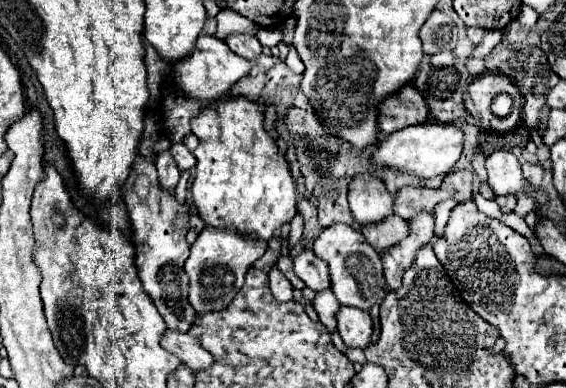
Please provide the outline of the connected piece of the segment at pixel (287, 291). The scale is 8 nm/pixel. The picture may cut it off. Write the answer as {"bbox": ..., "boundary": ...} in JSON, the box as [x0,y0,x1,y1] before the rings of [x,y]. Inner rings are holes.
{"bbox":[269,264,293,302],"boundary":[[[273,264],[271,270],[269,270],[269,280],[271,280],[269,288],[271,288],[275,300],[279,300],[279,302],[289,302],[289,300],[293,298],[293,286],[291,286],[291,282],[281,274],[281,270],[279,270],[275,264]]]}

